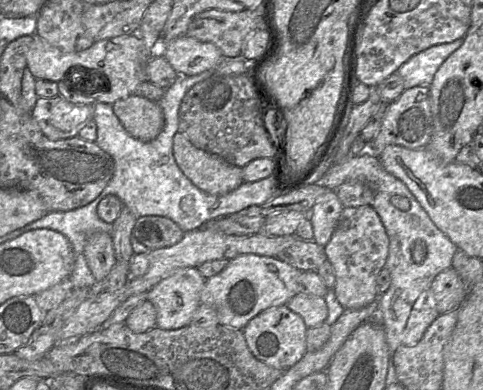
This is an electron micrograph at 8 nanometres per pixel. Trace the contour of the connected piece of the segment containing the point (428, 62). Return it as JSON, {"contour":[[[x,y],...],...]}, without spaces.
{"contour":[[[464,37],[453,42],[437,44],[407,60],[396,71],[403,80],[405,90],[416,86],[430,87],[440,66],[463,42]]]}

